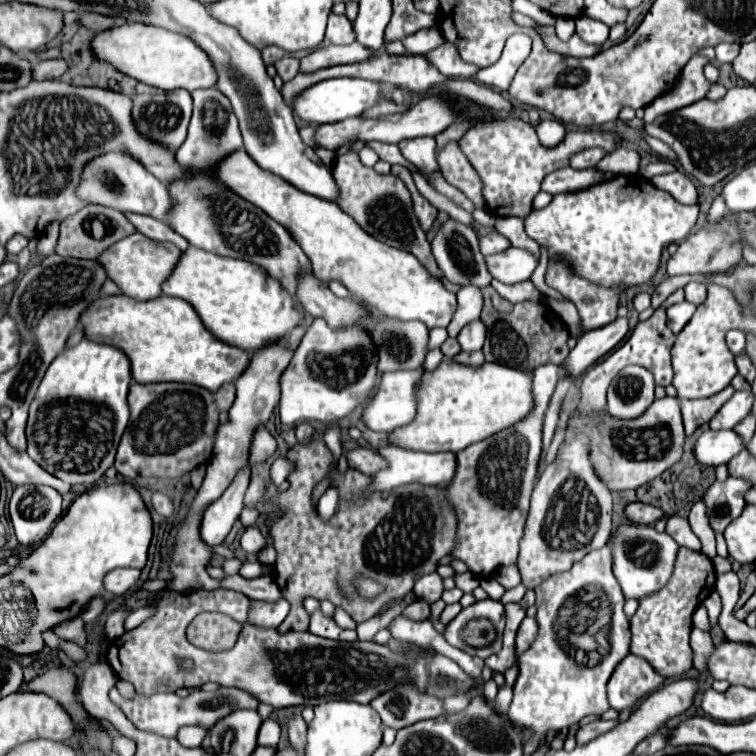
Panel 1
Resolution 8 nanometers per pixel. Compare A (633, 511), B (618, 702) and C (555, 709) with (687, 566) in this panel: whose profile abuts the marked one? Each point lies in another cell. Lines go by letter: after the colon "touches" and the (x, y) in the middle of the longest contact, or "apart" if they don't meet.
A: apart
B: touches (650, 664)
C: touches (631, 635)

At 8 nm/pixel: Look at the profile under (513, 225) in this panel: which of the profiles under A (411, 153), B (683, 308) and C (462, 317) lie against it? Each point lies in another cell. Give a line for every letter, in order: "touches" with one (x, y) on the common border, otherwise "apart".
A: apart
B: apart
C: apart

